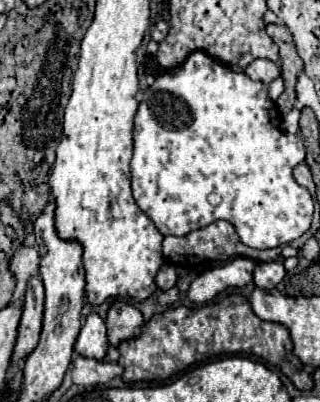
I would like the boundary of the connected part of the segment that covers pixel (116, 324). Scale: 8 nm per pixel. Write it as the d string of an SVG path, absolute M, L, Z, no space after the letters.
M115 301L109 307L105 323L107 323L109 343L111 345L119 345L121 341L137 337L141 333L143 315L131 303L127 303L127 301Z

